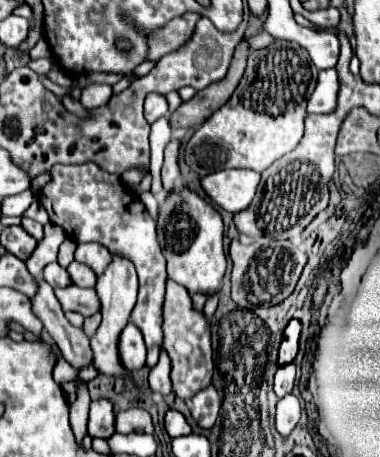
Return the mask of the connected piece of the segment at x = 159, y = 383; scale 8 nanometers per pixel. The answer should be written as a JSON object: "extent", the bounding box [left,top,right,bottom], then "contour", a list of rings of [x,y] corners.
{"extent":[149,350,171,396],"contour":[[[161,350],[161,358],[159,358],[157,366],[149,372],[149,386],[151,386],[153,392],[161,392],[163,396],[169,396],[171,394],[169,372],[171,372],[169,356],[165,354],[165,350]]]}

